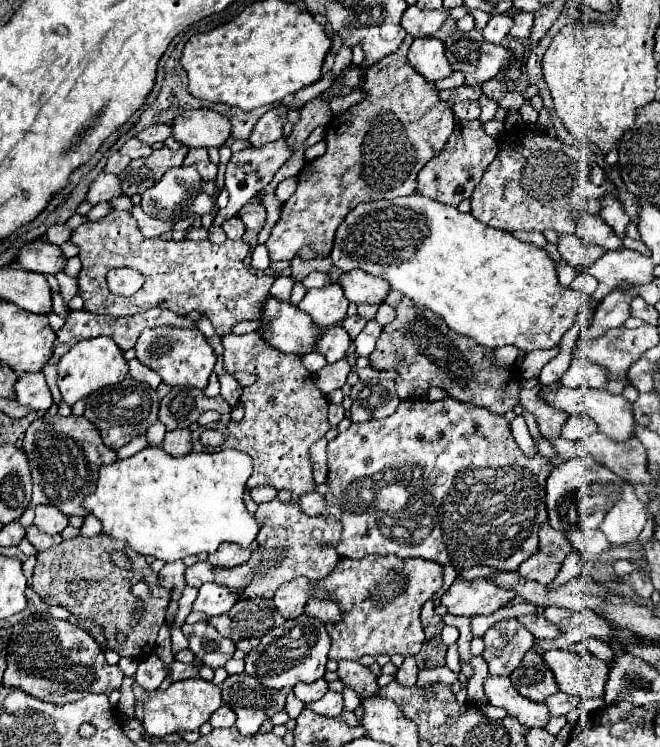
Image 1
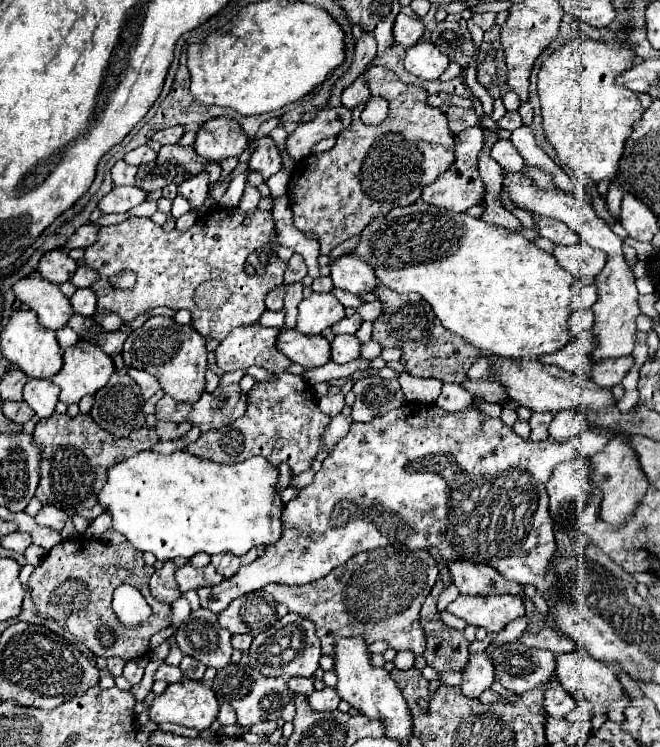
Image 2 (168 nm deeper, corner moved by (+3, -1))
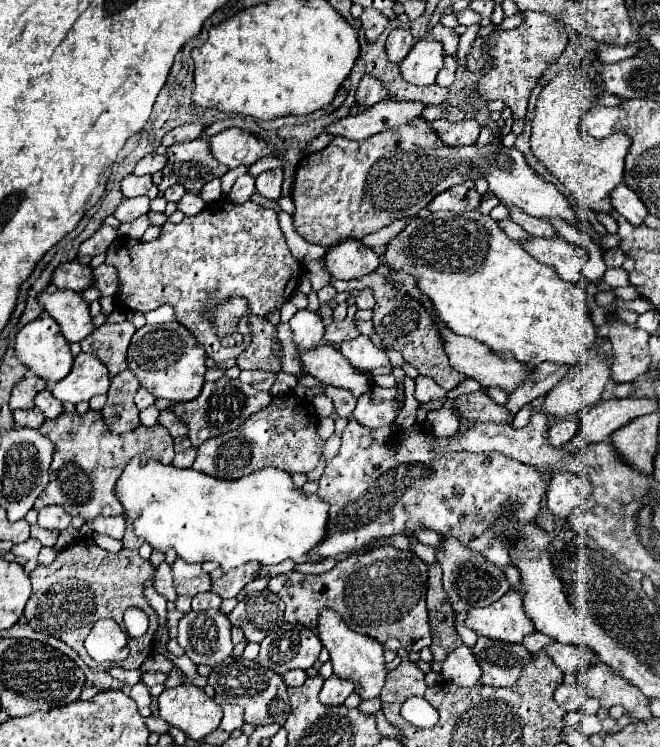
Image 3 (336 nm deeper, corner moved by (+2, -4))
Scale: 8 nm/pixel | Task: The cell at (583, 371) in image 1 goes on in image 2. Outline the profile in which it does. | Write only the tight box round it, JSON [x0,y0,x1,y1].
[591,356,633,388]

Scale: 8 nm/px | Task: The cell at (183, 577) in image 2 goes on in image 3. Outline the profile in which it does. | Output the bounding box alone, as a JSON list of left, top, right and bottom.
[172,559,212,595]

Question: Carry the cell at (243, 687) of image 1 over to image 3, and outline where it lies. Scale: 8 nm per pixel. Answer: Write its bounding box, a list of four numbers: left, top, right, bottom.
[208,657,290,725]

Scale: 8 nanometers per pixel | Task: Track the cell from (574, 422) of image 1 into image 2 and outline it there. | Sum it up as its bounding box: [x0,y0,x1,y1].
[549,410,587,440]

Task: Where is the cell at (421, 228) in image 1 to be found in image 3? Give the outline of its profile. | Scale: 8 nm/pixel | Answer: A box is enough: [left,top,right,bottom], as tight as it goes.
[380,209,596,367]

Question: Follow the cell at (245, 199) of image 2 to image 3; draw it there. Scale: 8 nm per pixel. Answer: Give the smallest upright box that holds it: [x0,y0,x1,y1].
[228,173,256,203]

